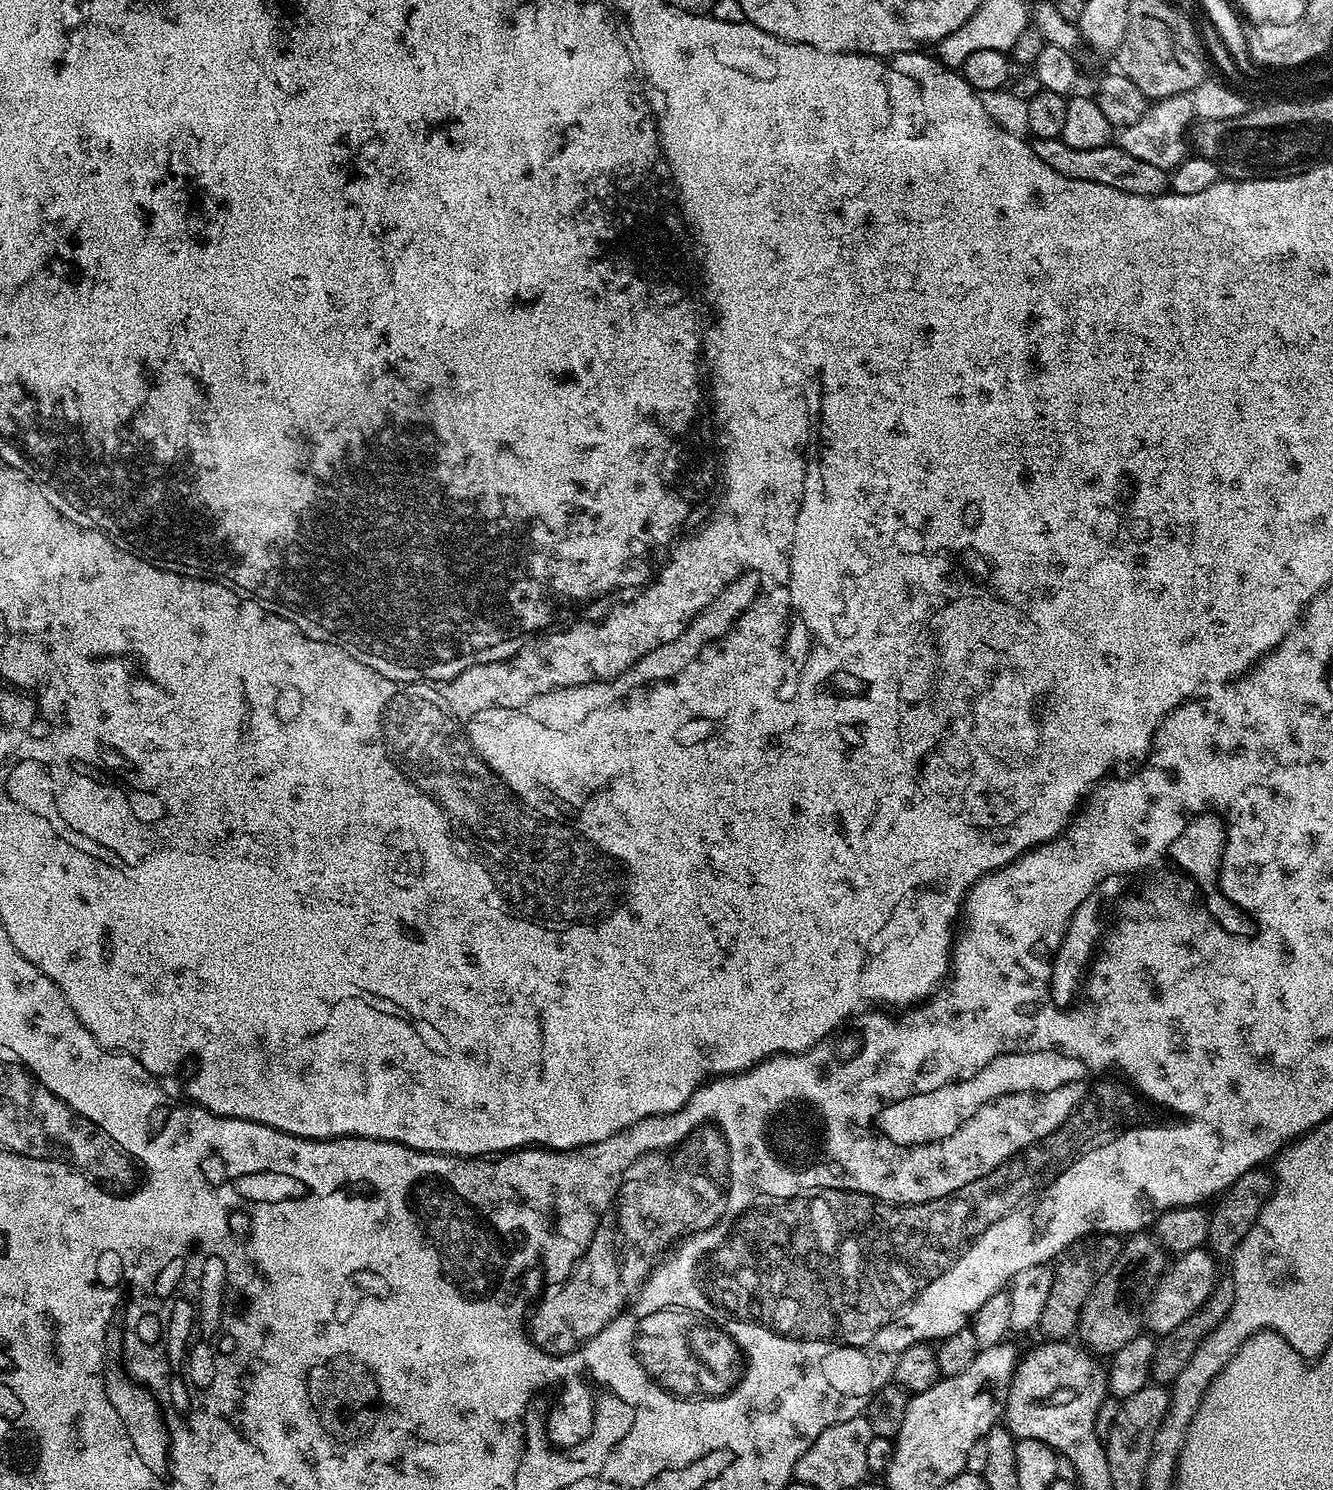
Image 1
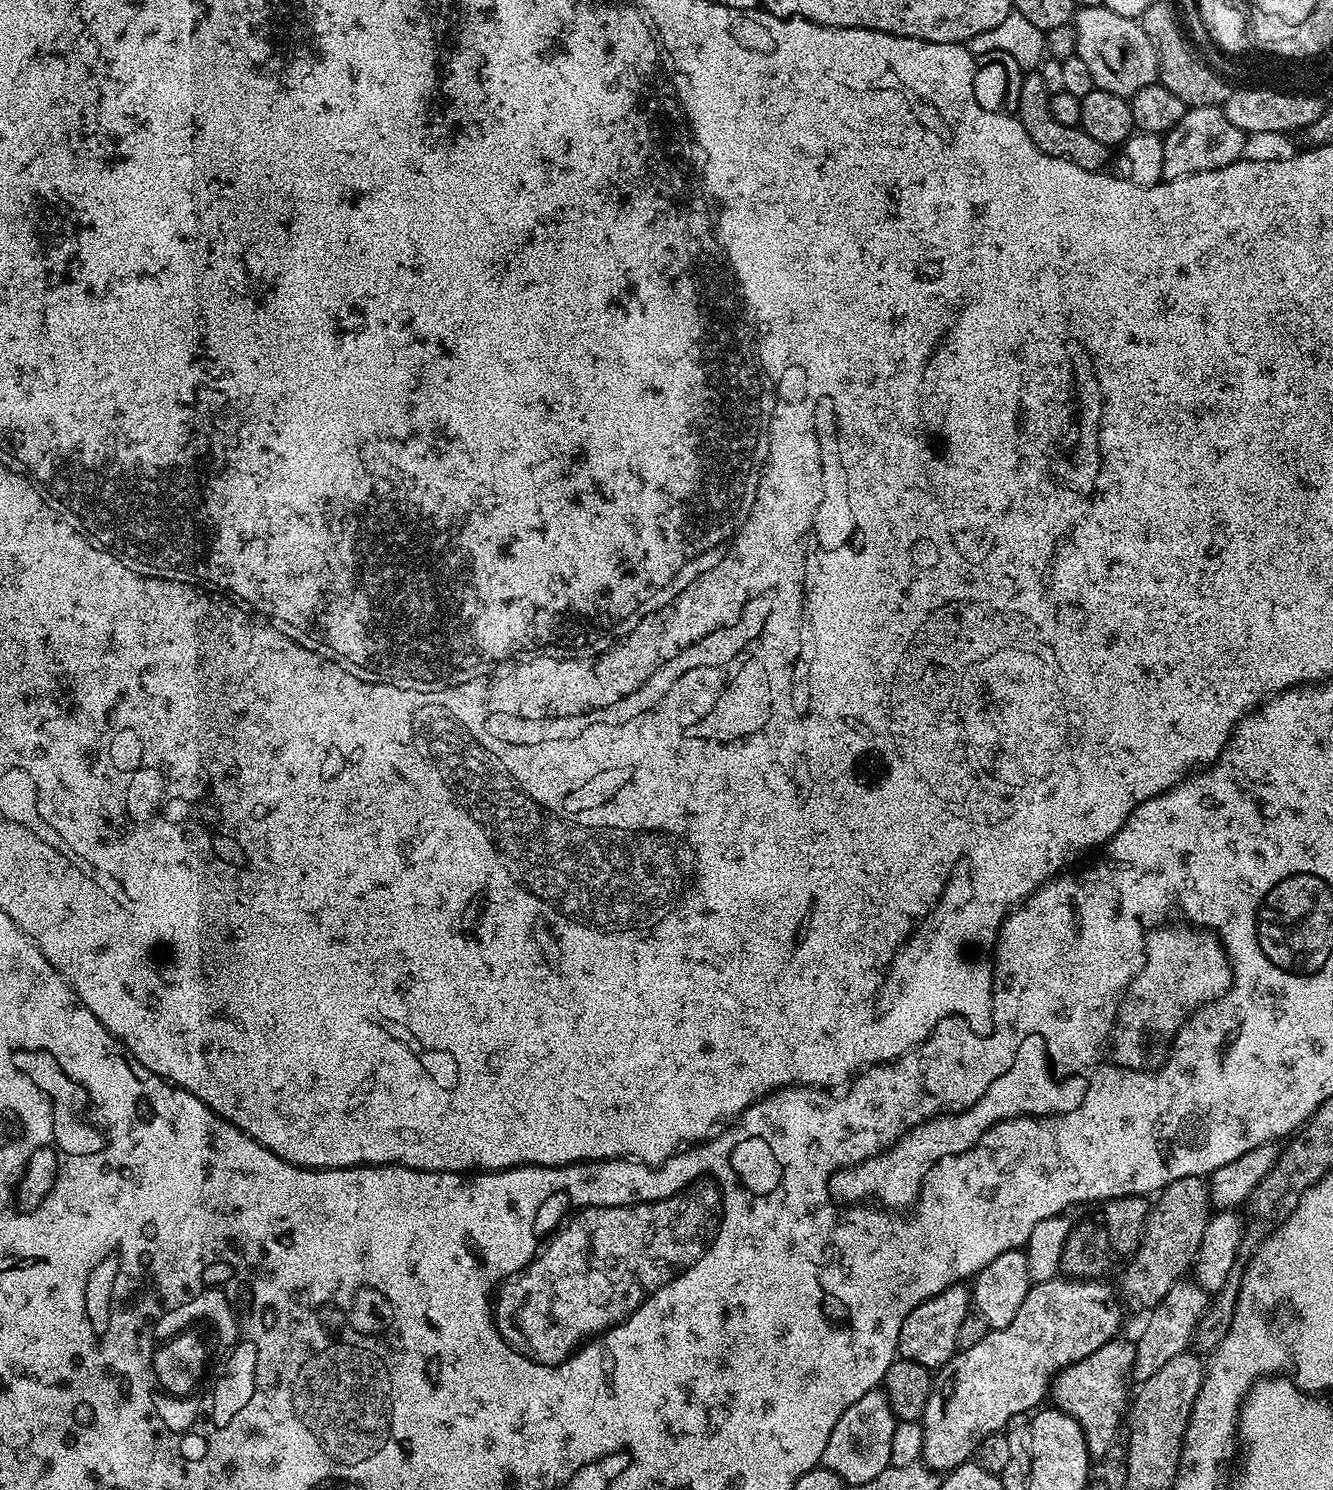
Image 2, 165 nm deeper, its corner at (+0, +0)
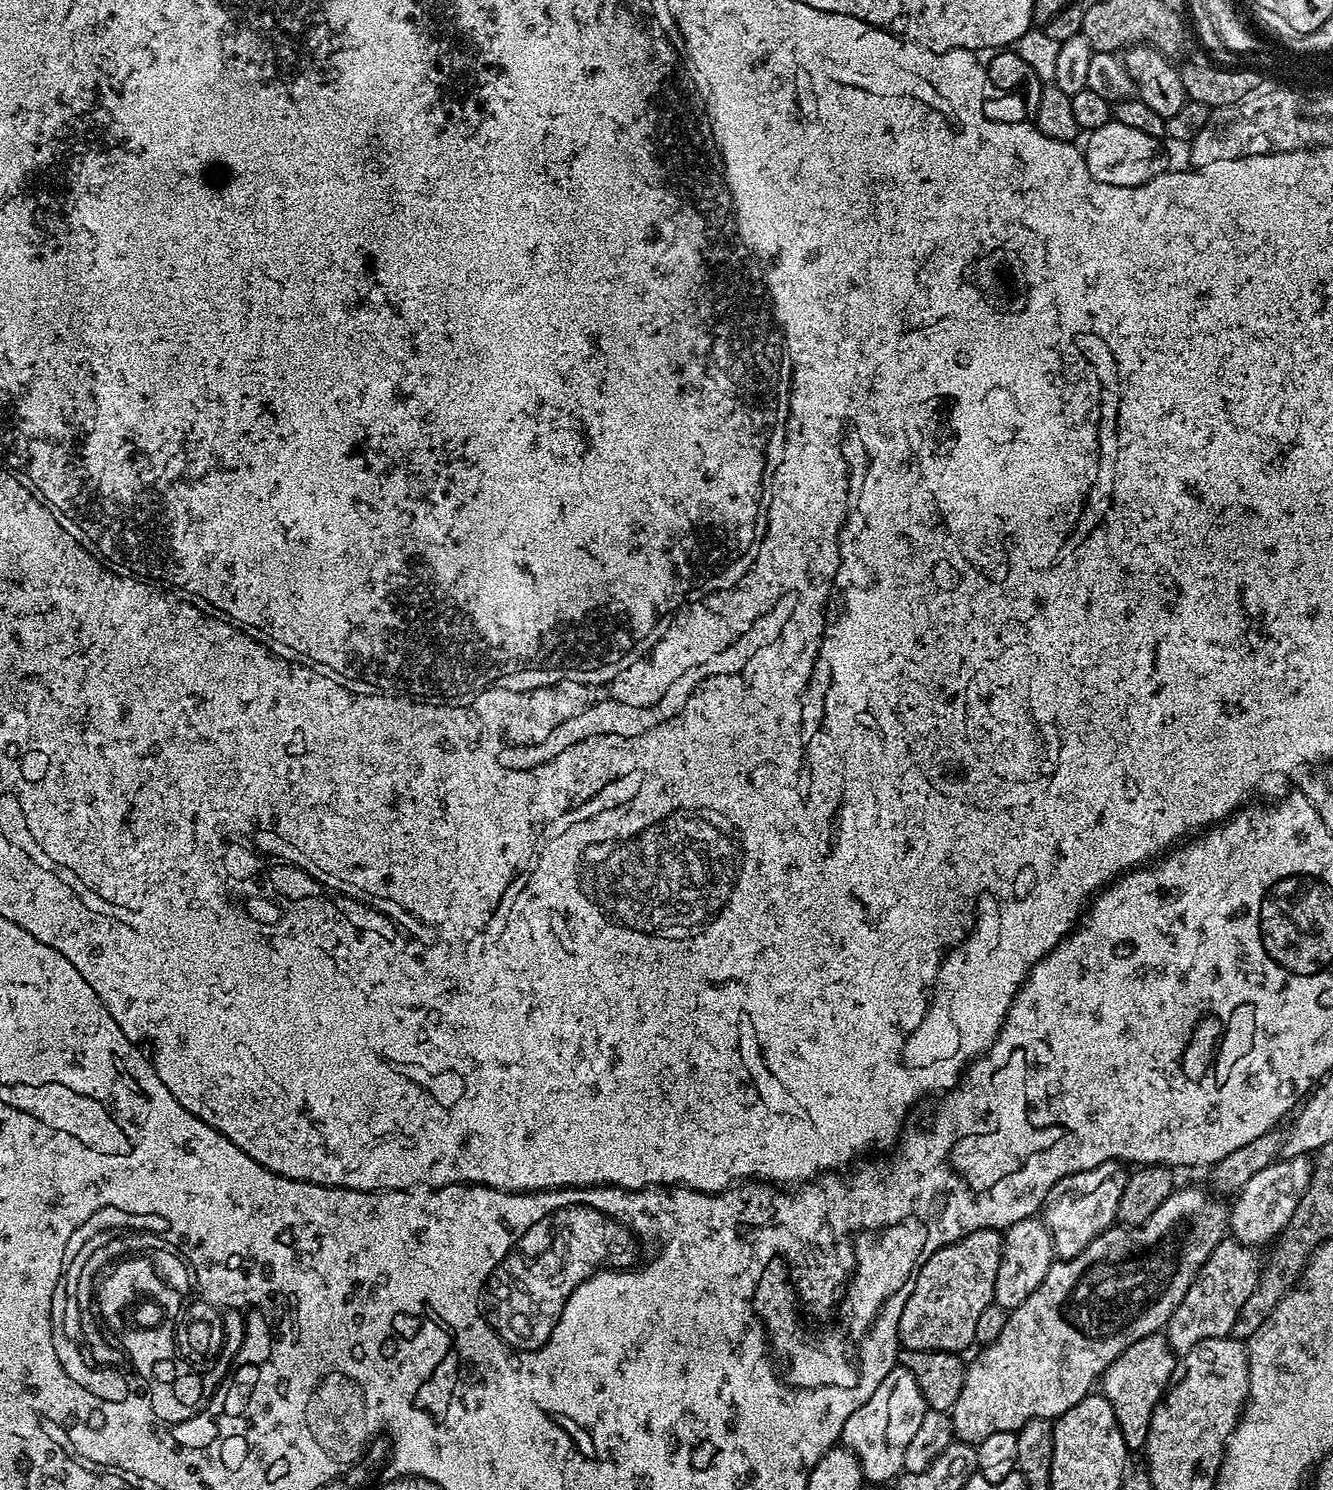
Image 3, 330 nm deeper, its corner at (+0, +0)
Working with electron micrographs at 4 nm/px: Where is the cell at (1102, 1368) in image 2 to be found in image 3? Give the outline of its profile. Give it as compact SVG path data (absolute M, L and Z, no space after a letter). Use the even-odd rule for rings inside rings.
M1158 1331L1146 1338L1138 1338L1134 1346L1126 1346L1126 1350L1122 1350L1122 1354L1118 1354L1118 1358L1114 1358L1114 1362L1110 1362L1104 1371L1102 1394L1110 1406L1114 1406L1114 1418L1118 1418L1118 1430L1122 1430L1129 1453L1136 1454L1143 1449L1150 1430L1150 1418L1172 1383L1177 1363L1177 1353L1168 1345L1167 1335Z

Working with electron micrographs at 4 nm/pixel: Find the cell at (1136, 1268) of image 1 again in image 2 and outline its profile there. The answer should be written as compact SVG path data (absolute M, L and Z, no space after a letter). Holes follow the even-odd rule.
M1203 1177L1176 1179L1161 1189L1155 1200L1149 1207L1139 1250L1129 1259L1122 1272L1122 1276L1125 1276L1122 1282L1125 1296L1132 1300L1134 1307L1143 1310L1154 1308L1191 1269L1202 1234L1206 1234L1210 1215L1208 1185Z

